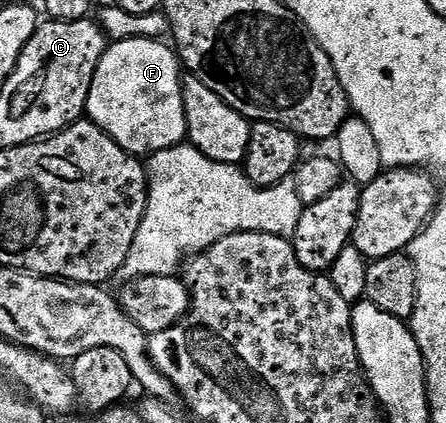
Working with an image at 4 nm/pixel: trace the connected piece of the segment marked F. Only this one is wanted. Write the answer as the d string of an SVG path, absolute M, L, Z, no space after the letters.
M159 39L110 42L95 69L85 115L129 155L148 157L163 149L182 146L187 139L182 78L181 60L168 42Z

